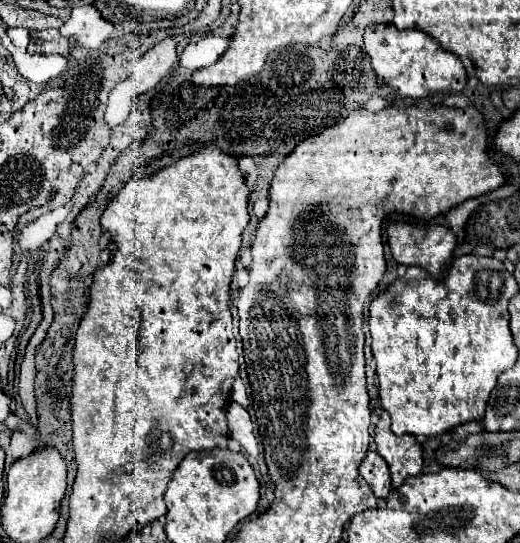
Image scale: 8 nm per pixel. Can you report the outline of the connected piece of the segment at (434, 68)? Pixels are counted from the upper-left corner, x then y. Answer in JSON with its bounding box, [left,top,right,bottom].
[364,24,468,98]

